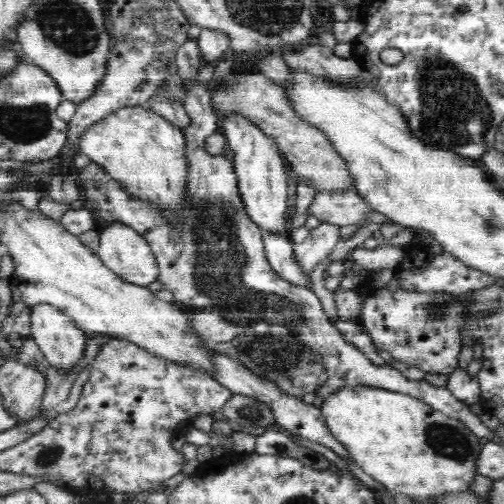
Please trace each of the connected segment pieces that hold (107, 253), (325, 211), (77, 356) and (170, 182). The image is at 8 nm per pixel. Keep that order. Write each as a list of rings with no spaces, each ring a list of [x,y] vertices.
[[[109,224],[109,227],[99,230],[99,248],[96,253],[99,260],[114,274],[130,284],[147,287],[159,278],[160,268],[154,255],[154,250],[148,241],[139,236],[132,228],[122,224]]]
[[[320,192],[310,211],[325,224],[362,228],[370,224],[374,207],[357,192]]]
[[[47,304],[32,307],[31,328],[30,337],[44,354],[48,366],[56,369],[60,377],[64,379],[74,377],[75,381],[77,375],[88,366],[87,348],[91,335],[78,328],[73,320],[59,308]]]
[[[149,105],[122,106],[106,112],[102,118],[84,128],[75,144],[78,152],[101,164],[134,197],[166,207],[179,202],[183,193],[182,180],[186,174],[184,133]]]

